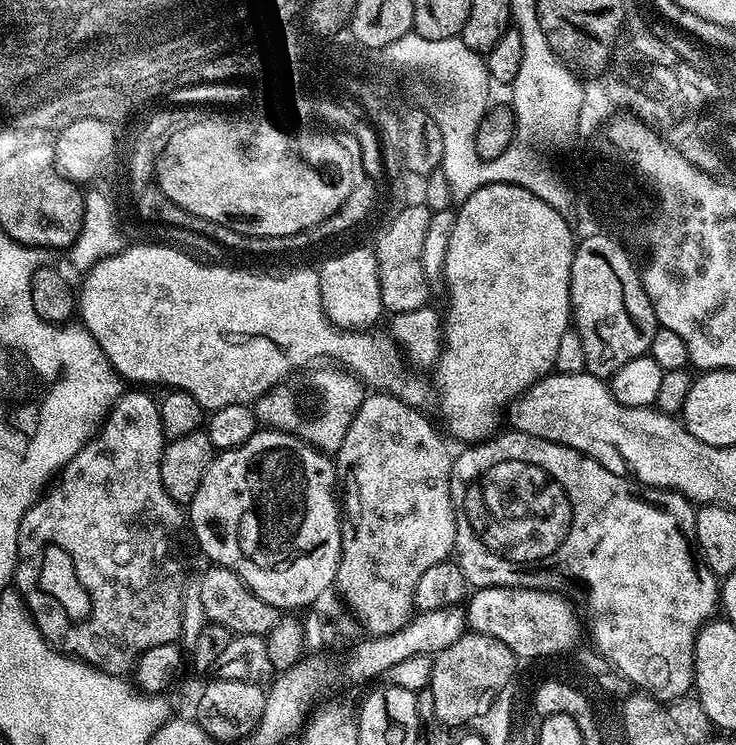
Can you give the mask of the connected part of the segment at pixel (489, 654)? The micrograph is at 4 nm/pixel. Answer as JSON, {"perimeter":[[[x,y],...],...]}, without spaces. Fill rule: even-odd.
{"perimeter":[[[465,631],[454,646],[446,646],[446,650],[436,653],[433,659],[430,685],[433,717],[437,721],[440,719],[448,728],[468,726],[472,718],[489,709],[500,684],[507,688],[513,683],[516,664],[518,657],[512,653],[510,646],[506,646],[506,642],[481,632]]]}

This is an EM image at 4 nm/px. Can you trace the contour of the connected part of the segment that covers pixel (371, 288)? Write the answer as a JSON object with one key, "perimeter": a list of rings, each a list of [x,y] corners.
{"perimeter":[[[371,247],[352,248],[341,256],[332,256],[318,268],[320,274],[320,297],[324,307],[324,315],[333,326],[341,330],[368,330],[384,307],[378,286],[378,270],[372,261]]]}

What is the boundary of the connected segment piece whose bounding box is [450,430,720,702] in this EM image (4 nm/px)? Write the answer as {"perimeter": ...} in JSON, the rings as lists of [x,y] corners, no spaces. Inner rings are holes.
{"perimeter":[[[501,431],[491,440],[465,447],[463,449],[465,452],[461,456],[457,455],[452,461],[450,498],[456,515],[454,559],[460,565],[462,574],[466,574],[469,585],[473,589],[546,588],[549,592],[561,594],[577,592],[588,603],[588,612],[592,615],[591,643],[613,669],[628,679],[632,686],[643,690],[647,695],[656,697],[661,702],[671,702],[685,695],[694,684],[696,633],[717,615],[720,599],[716,573],[711,572],[704,561],[698,558],[696,508],[693,501],[681,496],[679,492],[669,492],[667,488],[647,488],[633,482],[627,476],[614,474],[606,470],[606,466],[594,462],[594,458],[574,450],[568,444],[555,444],[525,432],[507,431]]]}

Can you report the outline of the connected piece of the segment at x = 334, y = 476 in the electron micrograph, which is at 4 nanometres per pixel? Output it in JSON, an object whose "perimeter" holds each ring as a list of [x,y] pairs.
{"perimeter":[[[258,430],[252,435],[249,440],[246,441],[242,446],[238,446],[237,448],[225,448],[219,454],[213,455],[212,461],[210,462],[210,466],[206,470],[206,474],[202,474],[202,486],[198,486],[198,494],[194,494],[194,498],[192,499],[192,503],[187,505],[186,508],[186,516],[190,521],[190,528],[192,524],[192,532],[196,535],[196,540],[200,543],[200,548],[205,552],[206,555],[209,556],[211,563],[213,565],[219,566],[221,568],[228,568],[234,574],[238,574],[238,578],[242,578],[242,582],[252,591],[254,594],[258,594],[258,598],[262,598],[262,602],[270,602],[274,605],[275,608],[279,608],[281,610],[296,610],[292,608],[304,608],[307,604],[312,604],[316,599],[319,598],[320,595],[323,594],[327,588],[331,589],[336,582],[336,571],[338,570],[338,562],[340,561],[340,522],[342,519],[342,508],[338,503],[338,492],[336,492],[332,487],[338,484],[338,473],[334,467],[333,461],[329,459],[327,455],[323,452],[319,452],[316,448],[311,448],[309,444],[306,442],[302,442],[298,438],[294,438],[290,434],[286,434],[285,432],[273,432],[271,430]]]}

